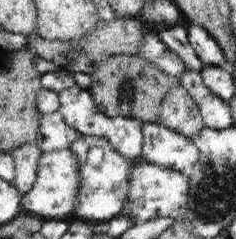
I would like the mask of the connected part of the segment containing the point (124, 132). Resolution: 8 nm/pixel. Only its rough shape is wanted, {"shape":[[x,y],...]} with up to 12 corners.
{"shape":[[87,89],[58,93],[60,114],[82,135],[104,137],[138,161],[143,122],[99,112]]}

